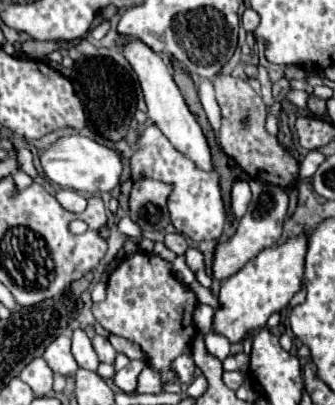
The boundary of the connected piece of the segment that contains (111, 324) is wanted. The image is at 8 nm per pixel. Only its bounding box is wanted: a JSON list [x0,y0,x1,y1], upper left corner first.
[93,253,197,383]

